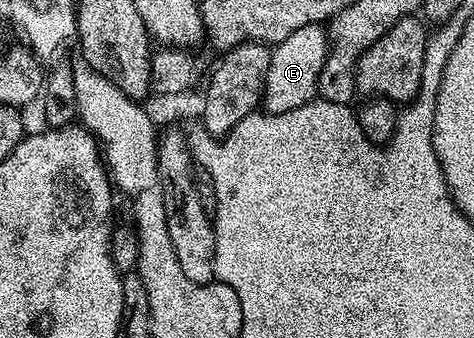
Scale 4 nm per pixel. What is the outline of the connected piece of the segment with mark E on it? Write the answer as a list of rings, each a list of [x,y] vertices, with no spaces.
[[[320,24],[297,28],[293,36],[285,36],[285,40],[278,42],[271,51],[268,78],[263,88],[261,106],[266,113],[293,112],[316,97],[328,45],[328,31]]]

